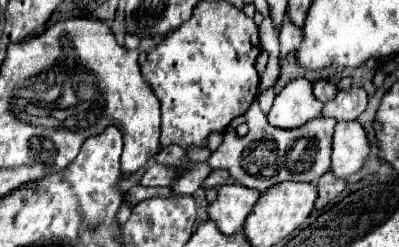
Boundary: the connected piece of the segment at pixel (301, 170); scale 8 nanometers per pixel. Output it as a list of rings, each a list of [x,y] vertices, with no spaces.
[[[256,100],[252,104],[252,108],[246,112],[246,116],[248,116],[248,128],[250,128],[248,134],[244,138],[240,138],[230,128],[226,132],[222,146],[208,160],[212,170],[224,168],[242,186],[256,188],[260,192],[264,192],[272,184],[284,182],[284,180],[314,182],[322,174],[328,172],[328,164],[330,164],[328,152],[332,150],[332,132],[334,132],[336,120],[318,116],[318,118],[308,120],[304,126],[300,126],[296,130],[280,130],[280,128],[272,128],[268,124],[268,120],[260,112]]]

